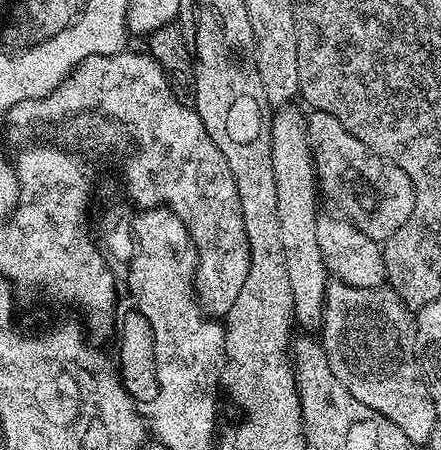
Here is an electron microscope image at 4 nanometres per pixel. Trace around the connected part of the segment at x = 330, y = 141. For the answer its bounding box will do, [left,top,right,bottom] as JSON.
[309,110,413,245]

